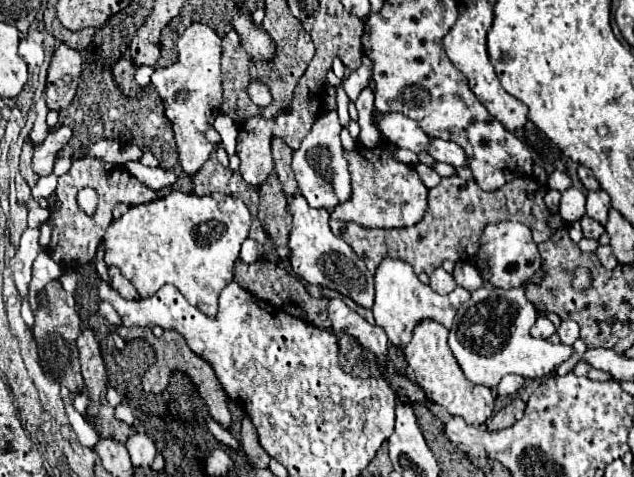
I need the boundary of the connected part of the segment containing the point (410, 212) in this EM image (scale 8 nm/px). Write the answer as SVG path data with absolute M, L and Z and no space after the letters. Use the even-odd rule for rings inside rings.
M388 143L376 149L346 151L350 175L352 175L352 199L338 205L330 215L334 219L354 221L362 227L410 227L418 223L428 207L428 189L420 181L418 173L404 163L398 163L388 153Z

